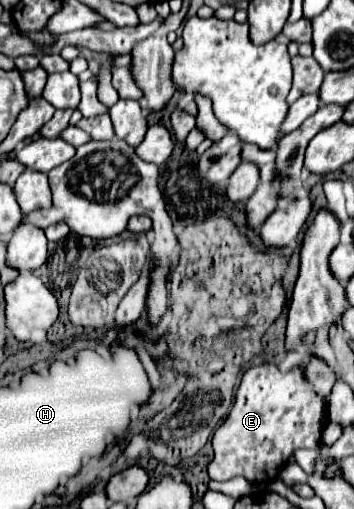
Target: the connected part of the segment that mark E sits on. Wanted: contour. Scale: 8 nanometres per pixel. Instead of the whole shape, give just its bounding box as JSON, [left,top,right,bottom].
[207,363,327,485]

